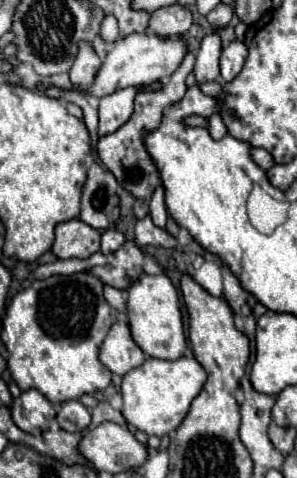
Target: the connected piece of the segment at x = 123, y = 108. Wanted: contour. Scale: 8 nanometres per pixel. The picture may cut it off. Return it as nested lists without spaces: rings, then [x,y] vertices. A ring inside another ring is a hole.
[[[131,86],[117,90],[117,94],[107,94],[99,100],[99,136],[111,134],[121,128],[133,114],[133,100],[137,92],[145,88]]]

